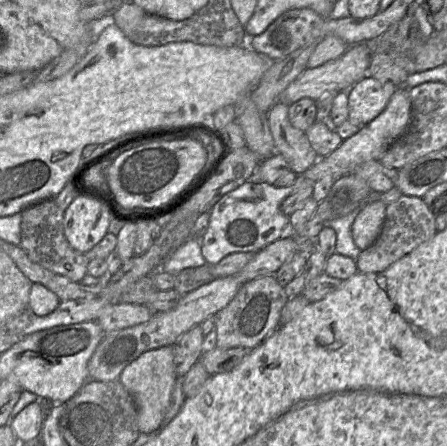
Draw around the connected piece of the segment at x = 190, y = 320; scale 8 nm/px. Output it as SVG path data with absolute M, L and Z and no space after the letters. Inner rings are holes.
M235 276L215 278L182 295L173 309L154 313L151 319L145 323L117 331L104 332L100 343L89 359L88 380L102 382L117 380L122 370L143 352L163 346L172 346L182 334L226 307L241 286L242 283Z

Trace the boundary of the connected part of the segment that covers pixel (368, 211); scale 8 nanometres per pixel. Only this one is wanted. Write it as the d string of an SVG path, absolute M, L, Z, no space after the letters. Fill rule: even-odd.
M381 200L367 203L352 224L352 237L357 247L363 251L379 237L382 230L387 204Z

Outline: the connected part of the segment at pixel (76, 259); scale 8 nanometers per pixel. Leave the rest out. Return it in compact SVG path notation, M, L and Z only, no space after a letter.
M53 199L42 200L22 210L20 247L32 261L72 281L80 282L87 274L90 260L69 244L63 230L63 215L64 211Z

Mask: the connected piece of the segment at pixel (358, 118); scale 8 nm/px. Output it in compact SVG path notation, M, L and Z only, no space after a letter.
M372 76L362 78L347 91L348 119L358 125L370 123L386 108L397 88L390 82L382 83Z

